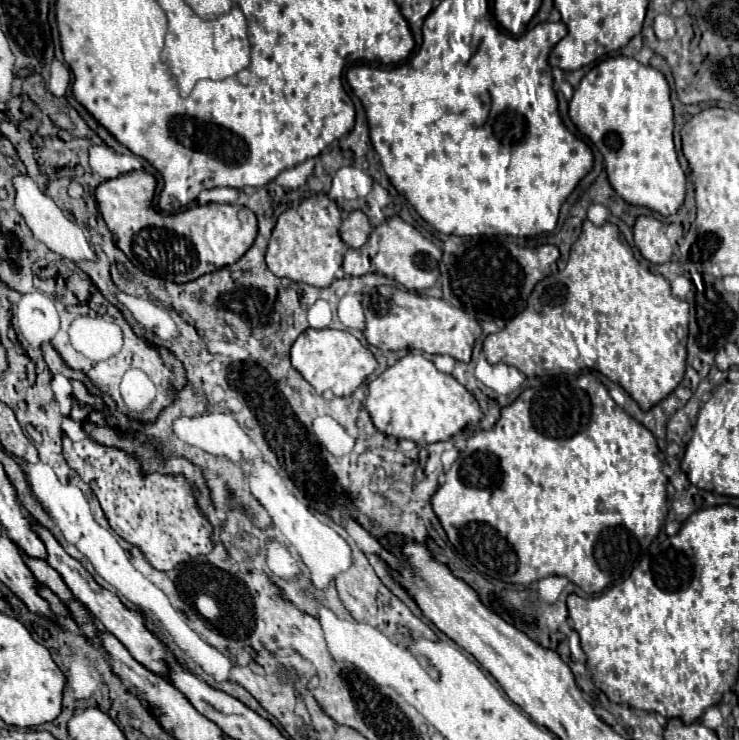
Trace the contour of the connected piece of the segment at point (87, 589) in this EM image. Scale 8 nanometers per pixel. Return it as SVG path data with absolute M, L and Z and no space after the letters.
M32 521L32 529L36 529L36 535L44 541L44 545L46 545L46 549L48 549L46 563L48 563L54 571L60 573L60 577L64 579L64 583L68 585L68 589L72 591L72 595L104 625L106 631L110 631L110 633L130 651L130 655L132 655L136 661L140 661L144 667L152 669L154 673L160 673L162 677L168 679L168 675L166 675L166 673L168 673L166 663L172 661L172 655L166 651L166 647L162 645L162 641L156 639L156 637L146 629L142 615L140 615L138 611L126 609L126 607L120 603L120 599L118 599L112 591L100 587L100 585L94 581L94 577L82 567L82 563L76 561L76 559L72 559L72 557L62 549L62 545L52 537L52 533L48 533L48 529L44 529L42 525L36 525L36 521Z

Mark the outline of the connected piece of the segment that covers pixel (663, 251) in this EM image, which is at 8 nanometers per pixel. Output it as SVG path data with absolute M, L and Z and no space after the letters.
M638 217L634 225L634 243L650 263L666 263L672 257L672 243L664 233L666 225L654 217Z

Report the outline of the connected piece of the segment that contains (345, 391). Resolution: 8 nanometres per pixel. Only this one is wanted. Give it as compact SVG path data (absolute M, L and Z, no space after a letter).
M306 329L290 349L292 367L316 389L318 395L332 393L336 397L350 395L362 381L376 371L378 363L374 355L348 331L338 329Z

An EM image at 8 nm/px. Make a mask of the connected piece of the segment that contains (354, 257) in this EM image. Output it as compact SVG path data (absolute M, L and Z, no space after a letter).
M348 249L344 255L342 269L348 277L360 277L360 275L370 273L372 265L370 265L366 249Z

